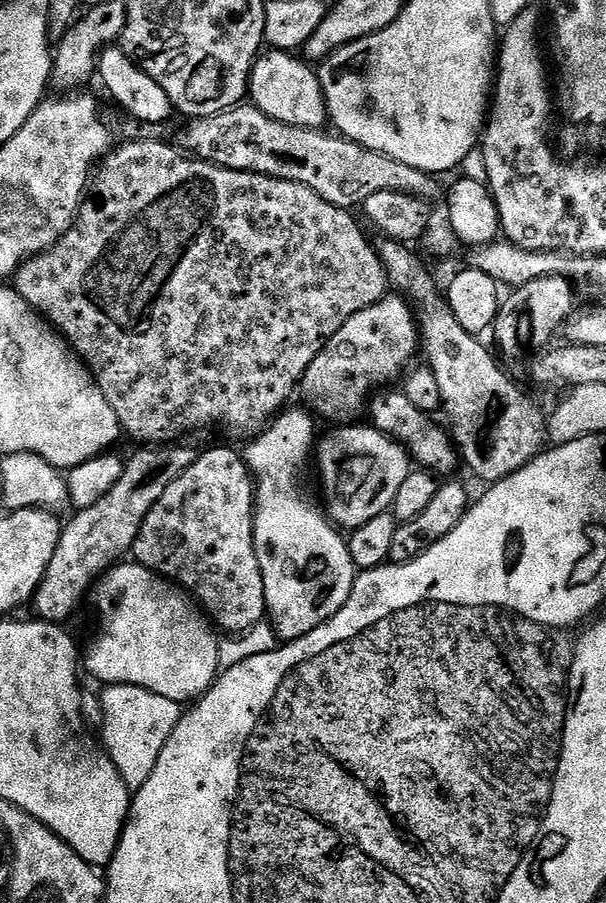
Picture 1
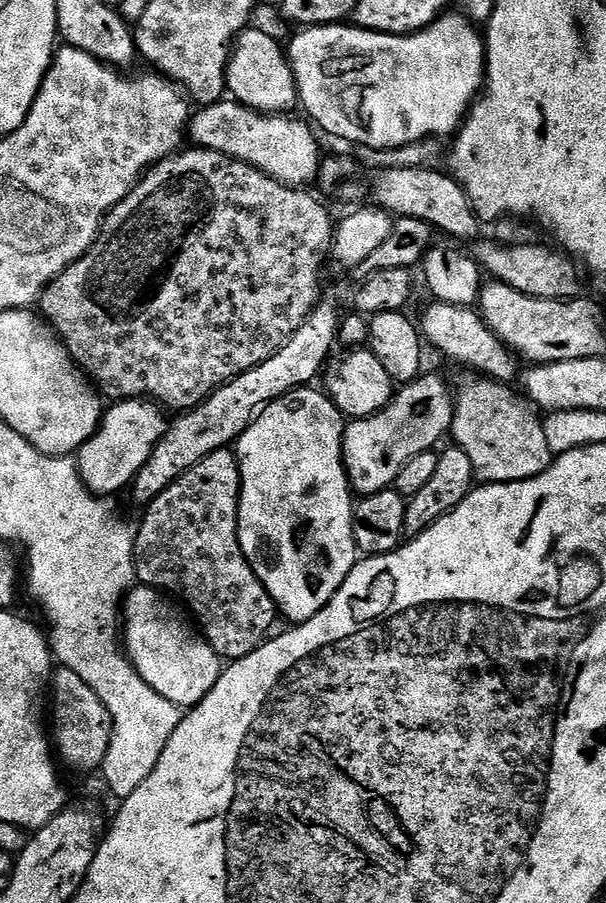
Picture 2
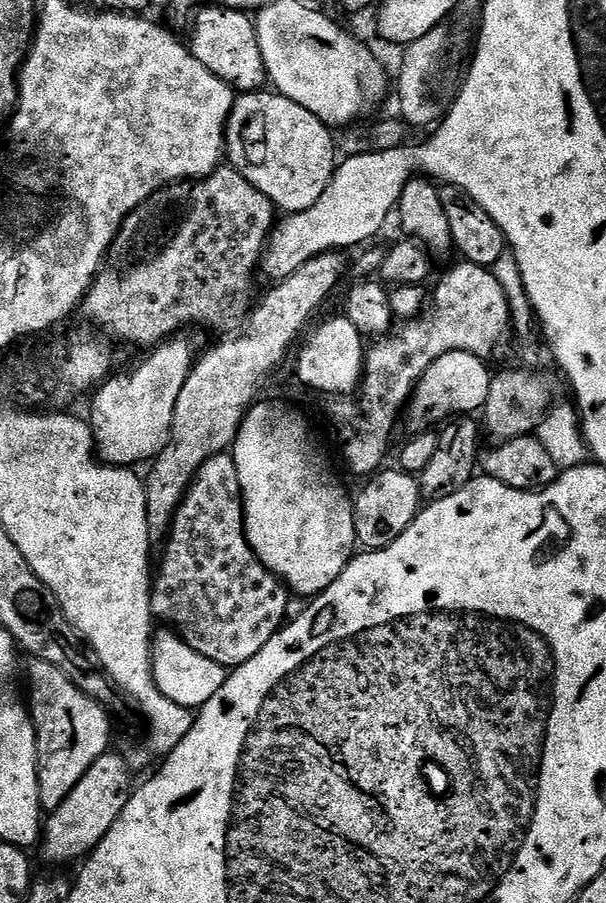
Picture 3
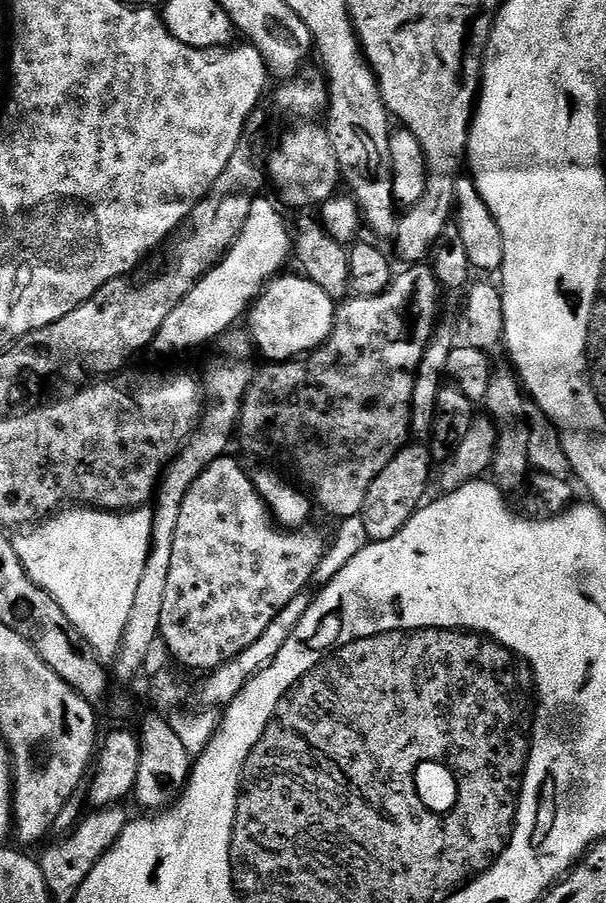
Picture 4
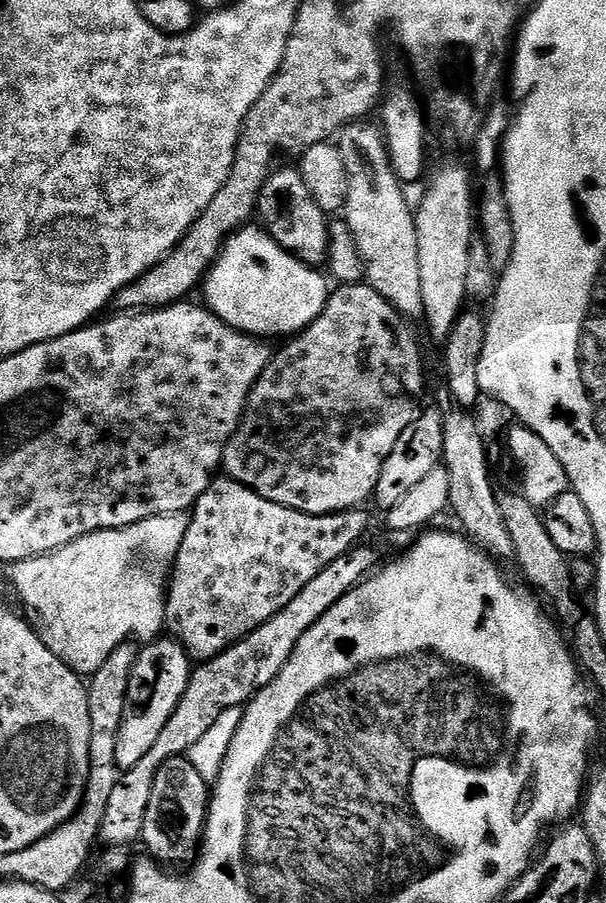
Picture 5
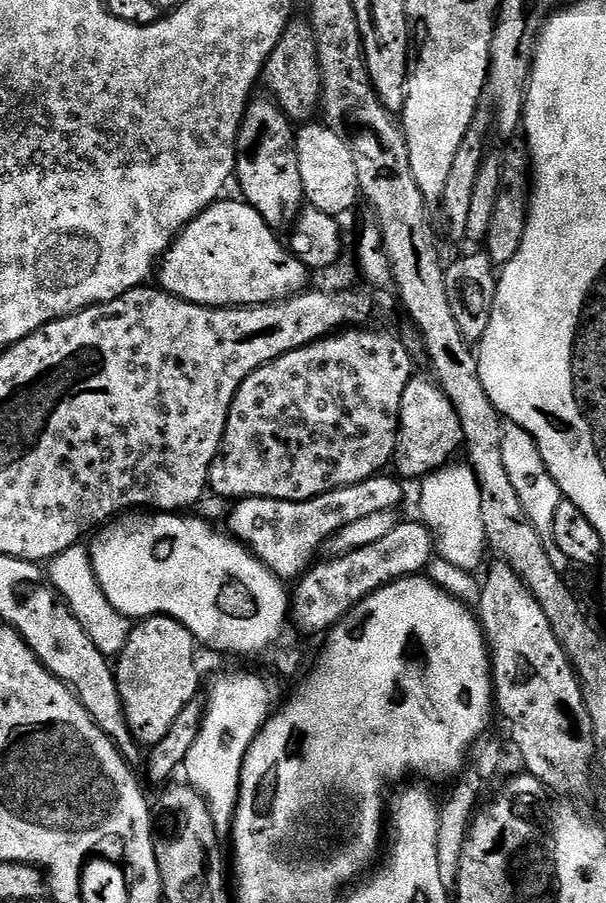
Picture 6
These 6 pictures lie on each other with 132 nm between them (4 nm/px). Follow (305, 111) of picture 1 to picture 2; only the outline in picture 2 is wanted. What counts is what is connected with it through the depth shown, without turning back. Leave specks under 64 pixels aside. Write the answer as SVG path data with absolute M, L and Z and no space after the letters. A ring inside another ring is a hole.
M249 26L236 37L232 49L232 57L228 59L228 87L231 99L237 104L245 104L247 108L252 108L255 112L265 114L288 114L293 111L292 107L297 107L298 93L296 91L296 79L292 73L292 63L288 60L288 53L285 45L279 44L272 36L267 36L262 29L257 26Z

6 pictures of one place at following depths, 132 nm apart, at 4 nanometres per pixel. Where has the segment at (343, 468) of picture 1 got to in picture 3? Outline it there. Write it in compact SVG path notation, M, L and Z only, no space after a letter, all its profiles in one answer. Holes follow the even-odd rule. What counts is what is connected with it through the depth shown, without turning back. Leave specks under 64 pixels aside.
M469 352L442 354L442 358L438 358L428 367L426 374L422 374L422 378L412 389L412 398L406 409L406 424L408 420L412 430L428 430L461 414L479 413L484 406L486 391L486 376L480 373L484 364L481 357Z

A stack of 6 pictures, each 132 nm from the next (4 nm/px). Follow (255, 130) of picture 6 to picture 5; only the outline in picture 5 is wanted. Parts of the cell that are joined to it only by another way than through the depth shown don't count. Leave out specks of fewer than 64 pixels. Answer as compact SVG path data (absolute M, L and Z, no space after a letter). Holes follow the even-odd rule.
M299 167L278 168L269 175L260 191L259 223L287 252L297 256L303 264L323 265L328 258L329 217L310 194Z

